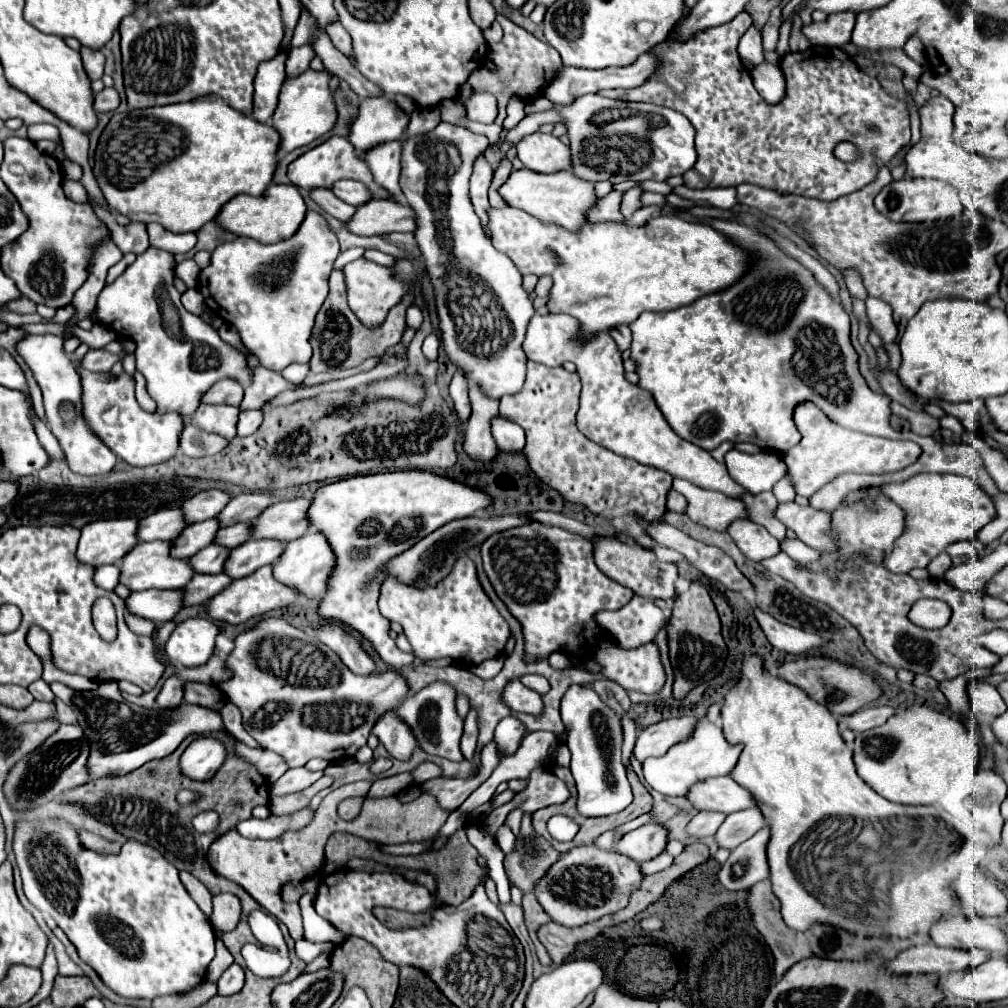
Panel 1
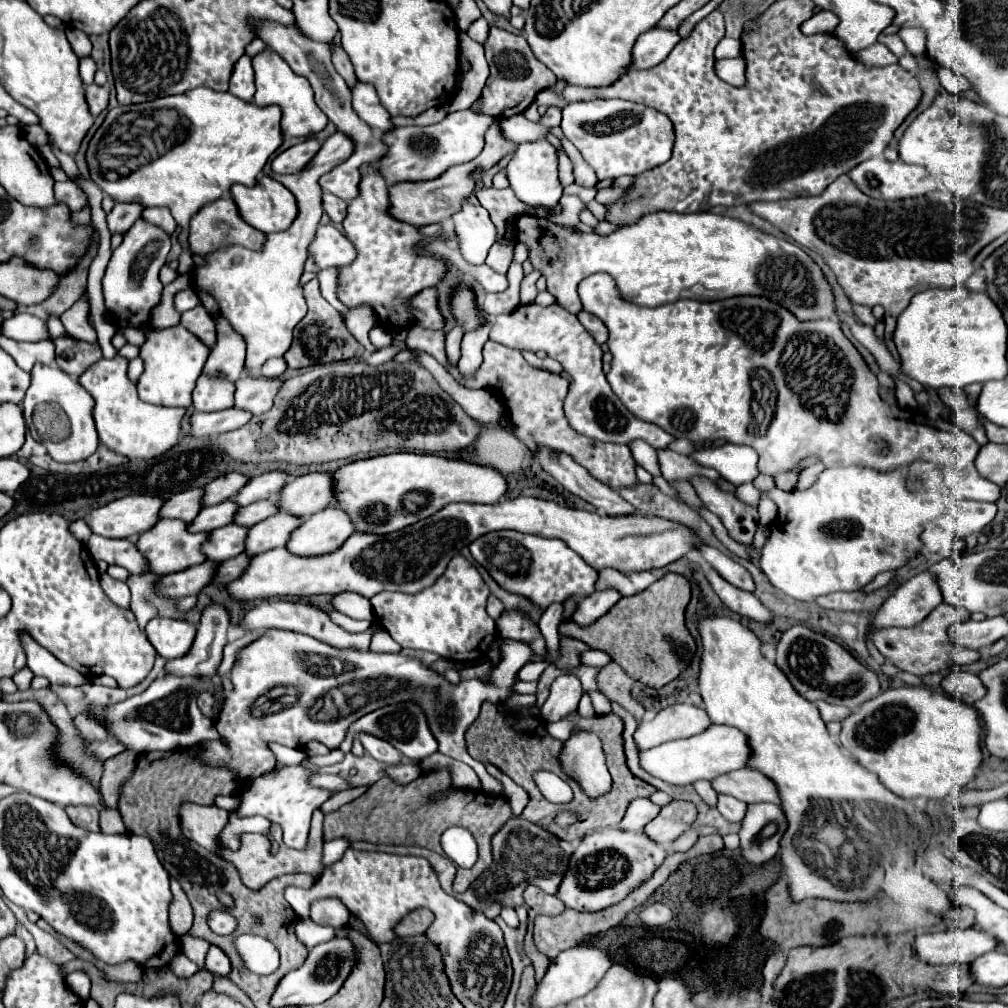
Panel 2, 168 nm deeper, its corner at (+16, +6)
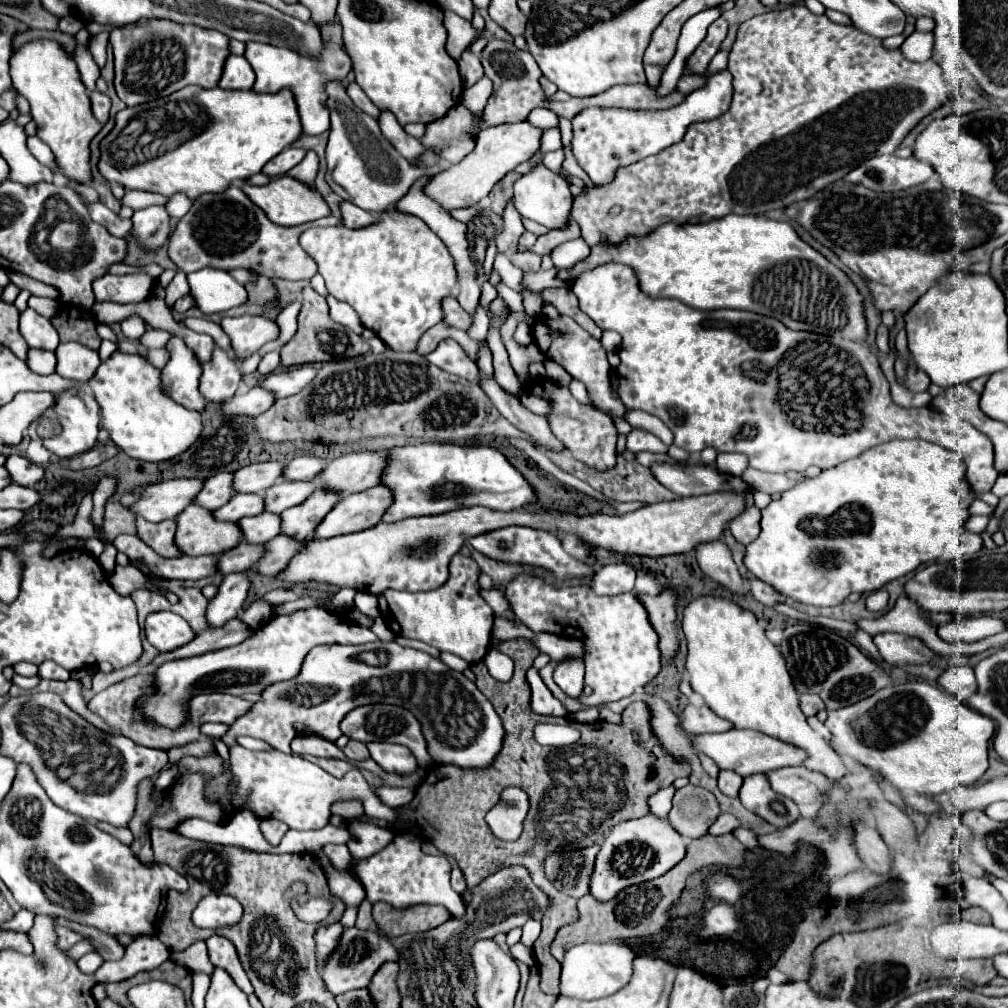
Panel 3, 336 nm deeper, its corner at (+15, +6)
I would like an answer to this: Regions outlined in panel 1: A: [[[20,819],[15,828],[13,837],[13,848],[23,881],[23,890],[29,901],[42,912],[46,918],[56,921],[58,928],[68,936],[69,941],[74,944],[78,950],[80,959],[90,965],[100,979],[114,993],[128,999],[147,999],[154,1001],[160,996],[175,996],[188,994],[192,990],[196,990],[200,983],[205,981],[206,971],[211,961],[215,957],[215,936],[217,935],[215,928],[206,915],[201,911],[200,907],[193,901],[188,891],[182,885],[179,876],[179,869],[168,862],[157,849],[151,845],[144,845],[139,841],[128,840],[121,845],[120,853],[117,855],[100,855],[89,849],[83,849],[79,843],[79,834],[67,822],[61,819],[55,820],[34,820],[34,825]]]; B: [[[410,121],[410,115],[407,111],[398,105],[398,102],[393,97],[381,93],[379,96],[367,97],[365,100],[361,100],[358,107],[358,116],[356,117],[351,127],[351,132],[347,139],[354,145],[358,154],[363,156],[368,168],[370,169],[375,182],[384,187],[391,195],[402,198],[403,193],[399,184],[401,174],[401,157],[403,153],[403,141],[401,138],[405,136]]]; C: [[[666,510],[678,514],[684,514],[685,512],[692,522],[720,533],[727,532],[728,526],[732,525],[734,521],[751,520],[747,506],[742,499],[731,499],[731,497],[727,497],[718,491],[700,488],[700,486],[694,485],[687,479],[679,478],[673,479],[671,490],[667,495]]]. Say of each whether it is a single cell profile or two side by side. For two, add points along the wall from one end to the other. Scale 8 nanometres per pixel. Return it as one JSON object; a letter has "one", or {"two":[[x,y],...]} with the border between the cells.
{"A":"one","B":{"two":[[400,139],[396,138],[378,143],[361,154]]},"C":{"two":[[671,490],[677,491],[685,499],[685,512]]}}

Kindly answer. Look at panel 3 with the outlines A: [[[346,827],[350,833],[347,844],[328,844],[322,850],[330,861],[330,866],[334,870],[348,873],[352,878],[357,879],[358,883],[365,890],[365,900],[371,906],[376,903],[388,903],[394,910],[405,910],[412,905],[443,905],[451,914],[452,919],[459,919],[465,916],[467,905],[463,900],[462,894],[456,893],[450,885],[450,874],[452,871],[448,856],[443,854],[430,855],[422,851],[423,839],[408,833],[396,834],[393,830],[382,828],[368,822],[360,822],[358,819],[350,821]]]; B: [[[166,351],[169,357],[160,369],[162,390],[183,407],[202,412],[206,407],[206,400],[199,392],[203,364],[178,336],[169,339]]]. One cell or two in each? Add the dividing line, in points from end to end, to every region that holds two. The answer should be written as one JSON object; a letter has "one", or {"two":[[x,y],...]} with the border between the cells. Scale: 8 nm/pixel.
{"A":{"two":[[396,834],[394,839],[384,847],[365,857],[352,856],[346,844]]},"B":"one"}

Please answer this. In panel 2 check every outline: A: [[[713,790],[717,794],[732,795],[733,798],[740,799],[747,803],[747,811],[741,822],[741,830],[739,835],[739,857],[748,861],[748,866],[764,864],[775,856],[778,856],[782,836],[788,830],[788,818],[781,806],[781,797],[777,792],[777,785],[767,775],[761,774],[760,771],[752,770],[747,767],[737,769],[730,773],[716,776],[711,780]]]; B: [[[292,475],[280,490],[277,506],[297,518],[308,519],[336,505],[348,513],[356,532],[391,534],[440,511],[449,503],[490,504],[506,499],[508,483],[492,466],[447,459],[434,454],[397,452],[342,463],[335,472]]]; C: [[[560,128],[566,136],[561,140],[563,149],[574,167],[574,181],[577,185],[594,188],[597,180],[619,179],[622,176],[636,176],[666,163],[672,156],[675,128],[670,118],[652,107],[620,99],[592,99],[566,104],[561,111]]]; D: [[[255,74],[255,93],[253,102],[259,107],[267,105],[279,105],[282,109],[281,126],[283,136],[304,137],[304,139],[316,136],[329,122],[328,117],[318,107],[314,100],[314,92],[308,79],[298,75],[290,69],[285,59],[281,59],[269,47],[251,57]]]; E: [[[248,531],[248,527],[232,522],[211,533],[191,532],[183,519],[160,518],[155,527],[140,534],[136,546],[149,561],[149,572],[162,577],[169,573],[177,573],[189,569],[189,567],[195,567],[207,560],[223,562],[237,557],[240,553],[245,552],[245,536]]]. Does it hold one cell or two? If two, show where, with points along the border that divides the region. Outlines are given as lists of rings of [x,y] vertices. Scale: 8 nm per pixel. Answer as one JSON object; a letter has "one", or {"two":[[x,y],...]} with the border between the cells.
{"A":{"two":[[747,804],[760,801],[780,804]]},"B":{"two":[[333,473],[332,479],[334,482],[336,504]]},"C":{"two":[[564,138],[567,138],[573,144],[597,179]]},"D":"one","E":{"two":[[211,533],[200,547],[200,550],[207,559]]}}

